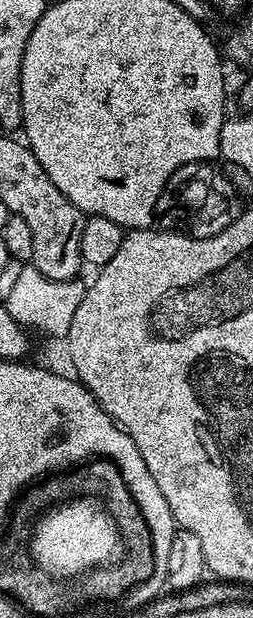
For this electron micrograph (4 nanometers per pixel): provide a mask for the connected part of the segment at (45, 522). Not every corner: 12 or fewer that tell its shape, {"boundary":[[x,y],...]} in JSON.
{"boundary":[[74,499],[39,518],[28,553],[63,582],[121,561],[105,507]]}

